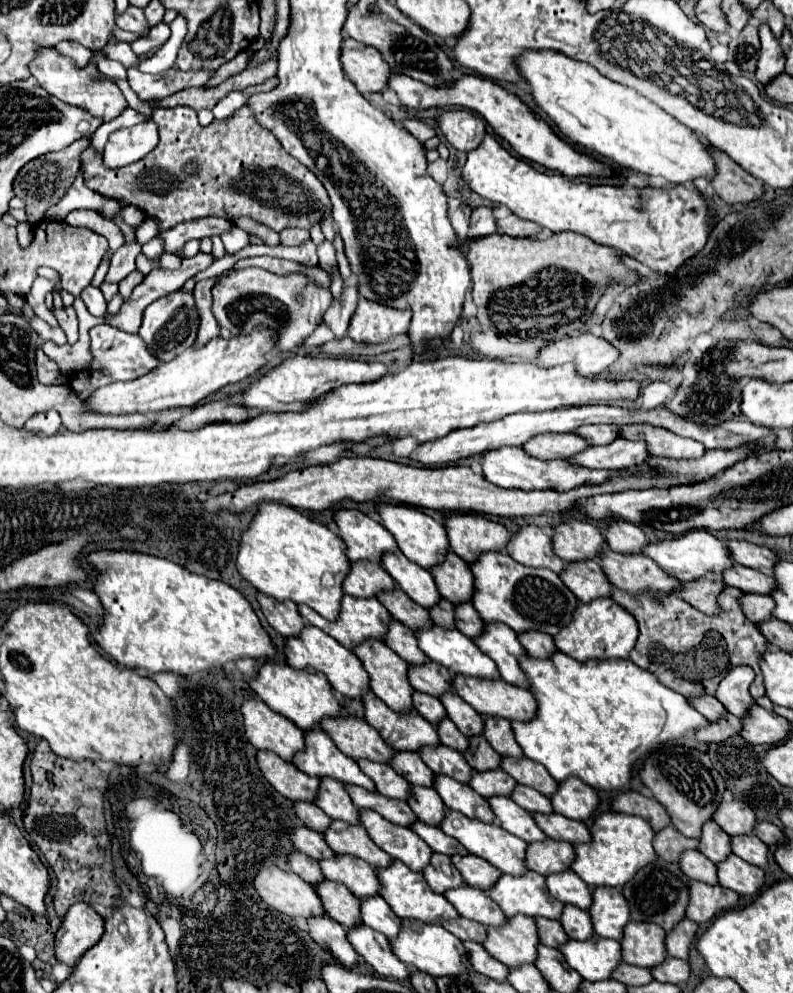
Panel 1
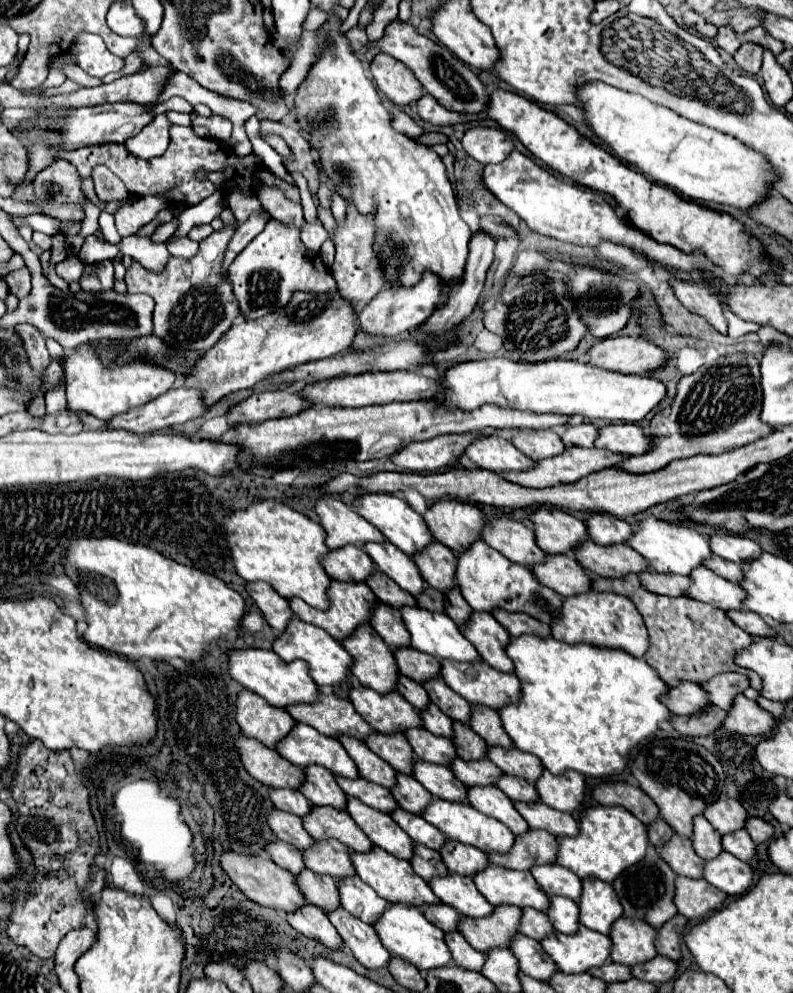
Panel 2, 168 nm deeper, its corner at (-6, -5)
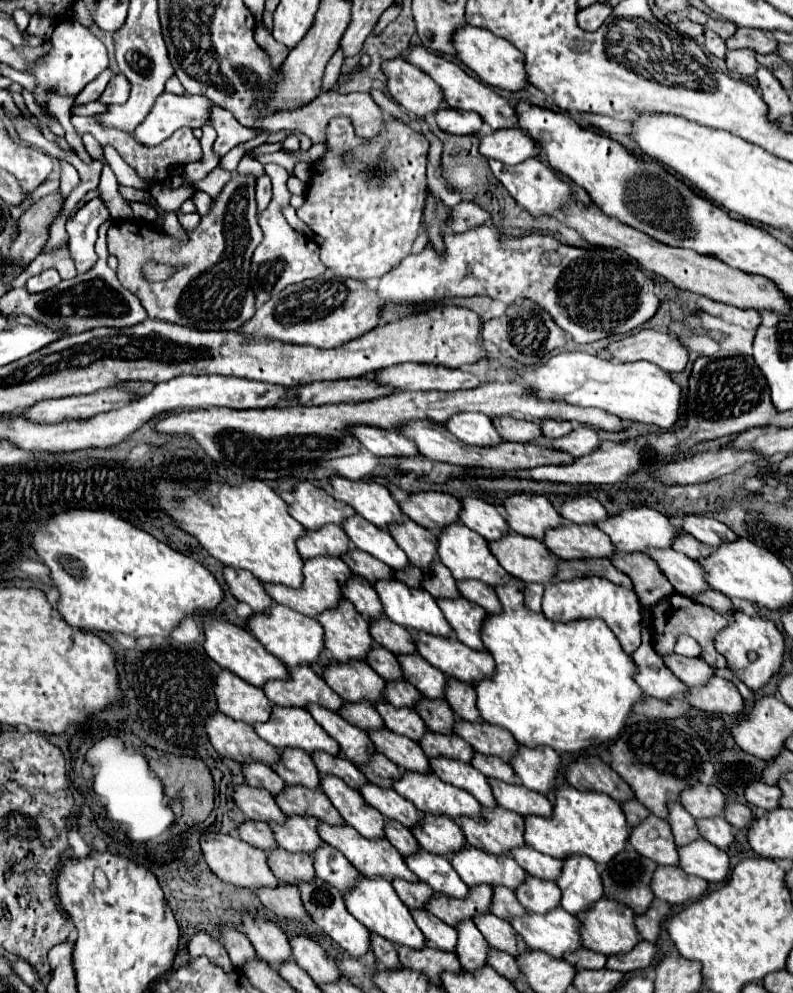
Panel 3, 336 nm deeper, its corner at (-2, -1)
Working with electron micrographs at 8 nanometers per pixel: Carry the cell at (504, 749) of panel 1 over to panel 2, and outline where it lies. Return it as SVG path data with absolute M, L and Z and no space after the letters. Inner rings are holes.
M472 705L472 723L470 727L490 745L490 747L502 747L512 749L512 739L508 733L504 733L504 727L500 725L500 715L494 709L488 709L484 705Z

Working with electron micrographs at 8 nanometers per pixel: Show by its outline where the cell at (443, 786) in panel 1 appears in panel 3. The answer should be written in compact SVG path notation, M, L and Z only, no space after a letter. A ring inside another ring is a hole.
M388 727L372 731L372 733L368 733L368 737L374 743L376 751L384 753L400 769L406 769L406 771L412 769L412 771L420 771L420 773L430 771L428 757L424 755L424 751L420 749L420 745L416 741L410 741L404 735L392 733Z

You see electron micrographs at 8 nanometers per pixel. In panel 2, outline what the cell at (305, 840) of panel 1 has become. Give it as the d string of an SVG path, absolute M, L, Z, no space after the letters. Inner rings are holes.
M274 809L268 815L268 825L270 825L270 829L276 833L276 837L280 841L286 841L286 843L294 845L300 851L306 851L306 849L310 849L314 845L314 839L304 829L302 819L292 815L292 813L284 813L280 809Z

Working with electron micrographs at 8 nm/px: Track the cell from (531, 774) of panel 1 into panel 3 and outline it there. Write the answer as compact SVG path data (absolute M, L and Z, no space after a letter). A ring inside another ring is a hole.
M456 719L456 735L468 741L476 751L484 755L500 757L502 761L510 761L514 755L514 737L506 729L488 723L470 723L464 719Z

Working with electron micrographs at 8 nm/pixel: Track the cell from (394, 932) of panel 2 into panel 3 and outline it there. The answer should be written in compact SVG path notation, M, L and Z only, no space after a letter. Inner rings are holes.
M358 875L356 885L348 893L344 893L344 905L364 927L368 927L368 931L378 933L392 943L406 945L412 949L422 949L426 945L426 939L424 939L422 931L416 927L416 923L410 915L410 909L400 901L400 897L396 897L392 883L384 881L382 877Z

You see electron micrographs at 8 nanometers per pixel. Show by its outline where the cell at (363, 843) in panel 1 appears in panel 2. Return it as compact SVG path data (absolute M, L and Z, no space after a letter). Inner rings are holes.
M312 807L310 815L304 819L304 829L312 833L316 841L324 839L338 839L348 849L356 853L372 851L372 843L364 837L364 831L348 817L346 811L338 811L332 807Z

